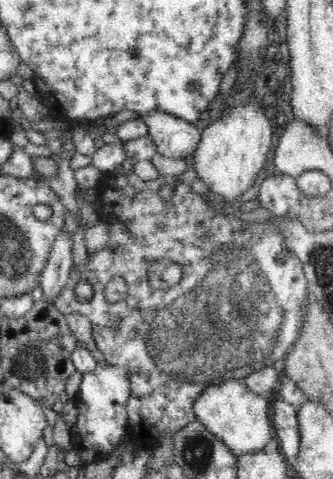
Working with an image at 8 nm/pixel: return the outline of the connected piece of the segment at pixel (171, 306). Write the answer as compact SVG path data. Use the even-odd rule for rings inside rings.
M131 167L131 171L125 176L120 168L116 168L112 173L99 178L96 186L94 186L97 195L93 198L92 206L99 215L100 222L106 223L109 227L109 239L103 249L88 254L86 269L71 273L66 287L62 289L60 297L55 301L55 307L64 315L71 315L71 313L76 312L88 317L95 329L93 339L96 342L97 349L104 354L107 363L126 368L131 387L131 397L127 406L126 428L128 428L127 433L130 433L130 440L134 443L134 452L144 446L158 447L160 441L162 441L162 435L169 432L171 439L173 439L173 435L179 429L185 428L191 421L194 421L196 414L194 414L193 406L200 393L208 386L218 385L219 382L242 379L246 375L258 371L258 369L273 366L276 361L283 359L294 347L294 341L299 339L303 327L303 318L305 317L304 307L309 305L309 297L312 297L308 279L304 272L304 265L300 258L286 248L284 232L278 226L278 222L258 220L255 223L248 223L240 219L239 211L236 208L224 206L221 209L215 209L214 205L208 203L208 198L205 195L192 191L190 186L180 182L178 176L160 174L157 179L142 181ZM162 185L174 186L174 195L169 200L163 200L157 194ZM116 276L124 277L126 284L128 284L128 297L126 297L123 305L118 302L115 304L105 303L103 298L104 288ZM80 281L90 283L94 289L94 298L88 303L76 300L75 287Z

